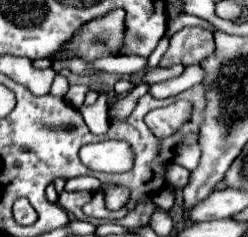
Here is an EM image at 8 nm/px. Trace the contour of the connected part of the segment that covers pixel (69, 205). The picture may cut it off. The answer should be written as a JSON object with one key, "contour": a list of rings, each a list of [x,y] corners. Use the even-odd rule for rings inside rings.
{"contour":[[[62,192],[60,198],[58,198],[58,204],[68,212],[72,214],[74,218],[78,220],[88,220],[88,216],[84,216],[82,212],[82,206],[86,202],[92,200],[92,194],[90,192]]]}

